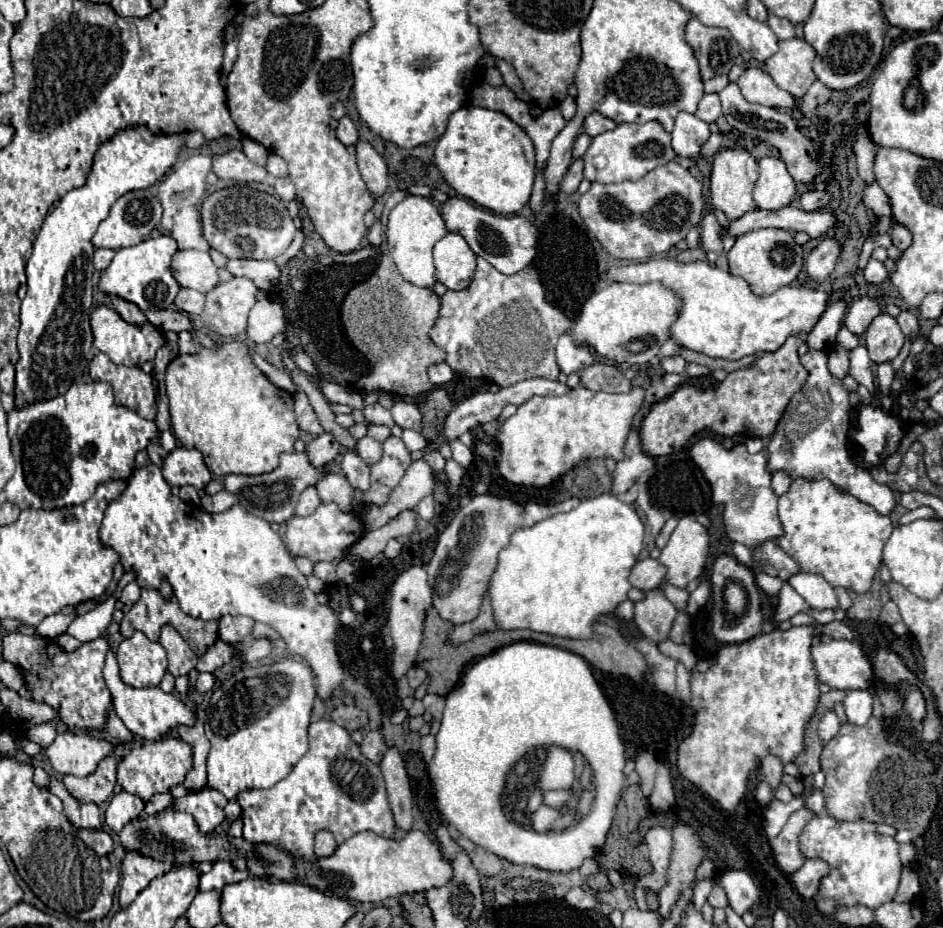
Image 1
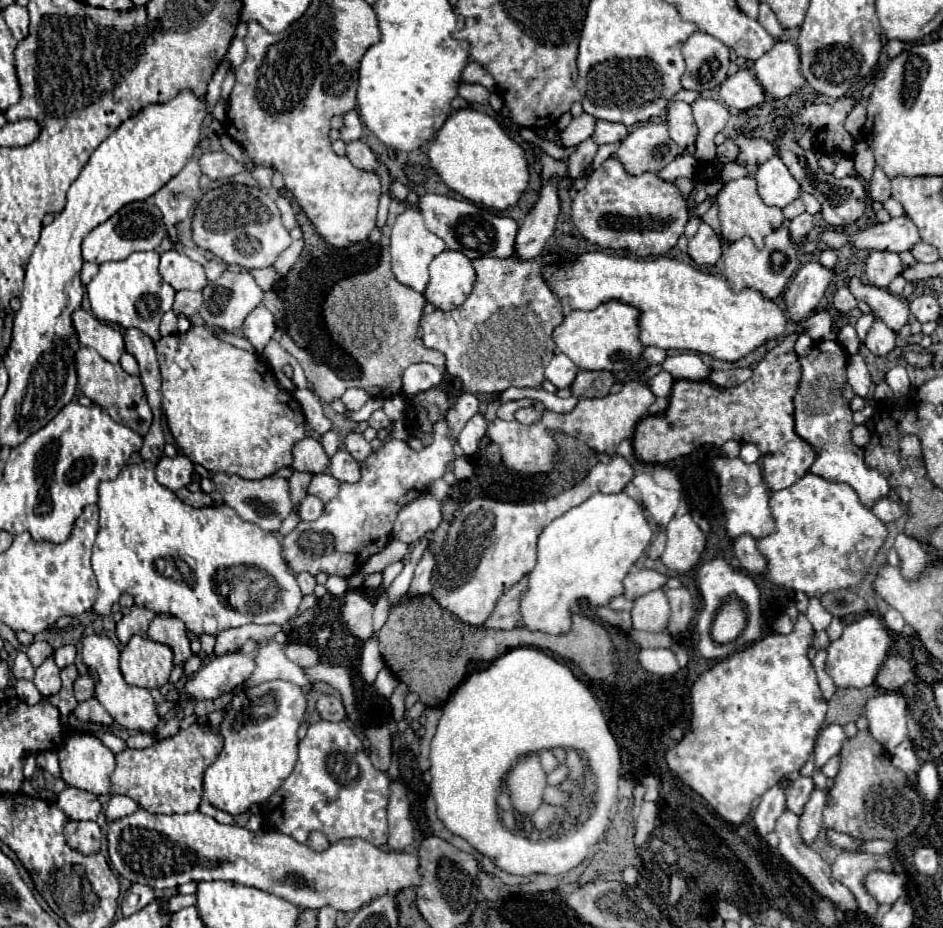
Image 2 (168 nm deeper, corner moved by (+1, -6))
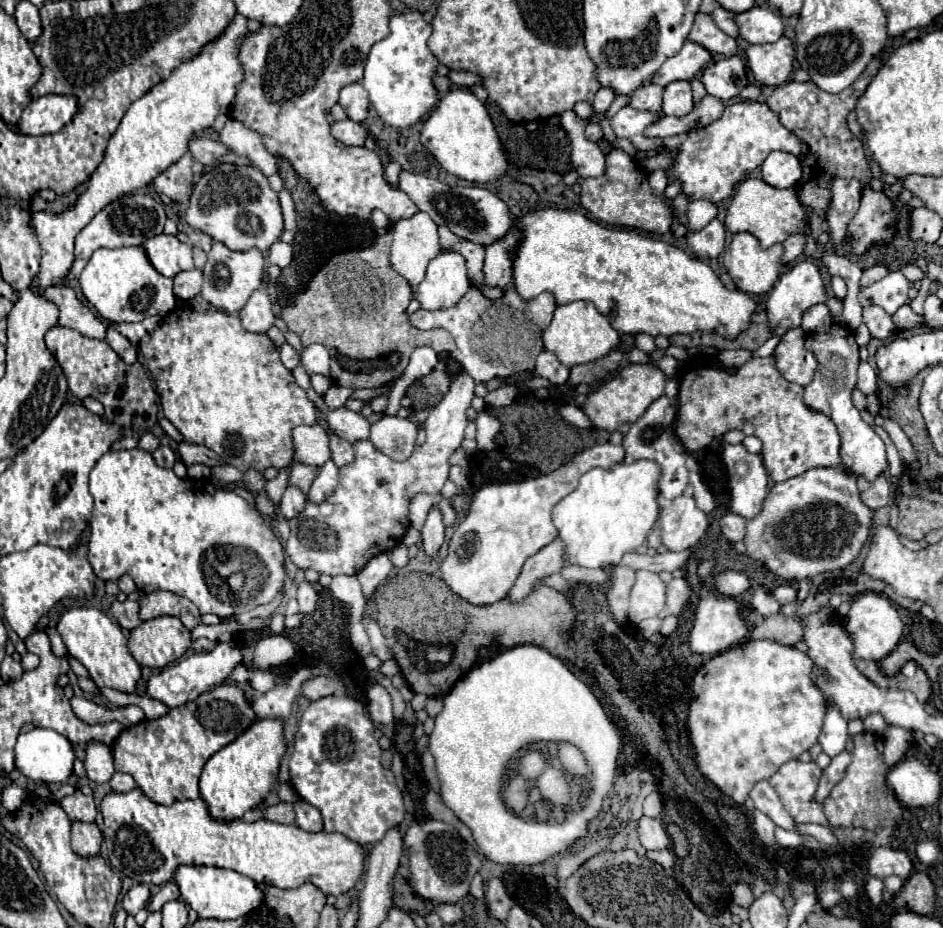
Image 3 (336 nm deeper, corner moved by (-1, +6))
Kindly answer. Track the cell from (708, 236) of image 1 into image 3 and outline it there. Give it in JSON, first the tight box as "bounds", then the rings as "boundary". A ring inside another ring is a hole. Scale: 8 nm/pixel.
{"bounds":[686,220,726,258],"boundary":[[[712,220],[700,232],[692,232],[686,238],[688,238],[688,248],[698,258],[718,258],[720,252],[724,250],[726,230],[720,220]]]}

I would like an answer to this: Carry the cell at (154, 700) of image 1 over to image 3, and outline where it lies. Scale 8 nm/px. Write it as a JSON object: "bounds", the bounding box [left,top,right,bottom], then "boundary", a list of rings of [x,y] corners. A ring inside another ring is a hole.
{"bounds":[56,608,140,692],"boundary":[[[70,608],[60,616],[56,630],[62,636],[68,652],[86,666],[96,686],[108,686],[120,692],[136,690],[136,684],[140,680],[140,666],[128,652],[128,640],[122,634],[120,626],[104,612],[96,608]]]}

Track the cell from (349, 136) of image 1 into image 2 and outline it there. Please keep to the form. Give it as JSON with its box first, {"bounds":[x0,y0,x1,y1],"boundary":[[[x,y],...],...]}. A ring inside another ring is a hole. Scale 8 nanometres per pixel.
{"bounds":[340,110,362,142],"boundary":[[[350,110],[344,116],[344,126],[340,128],[340,138],[344,142],[354,142],[360,138],[360,134],[362,134],[362,122],[360,122],[358,114],[354,110]]]}

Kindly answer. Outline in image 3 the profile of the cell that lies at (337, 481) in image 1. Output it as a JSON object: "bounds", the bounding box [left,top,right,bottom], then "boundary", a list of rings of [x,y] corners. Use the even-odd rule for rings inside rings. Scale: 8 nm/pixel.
{"bounds":[288,462,318,494],"boundary":[[[290,462],[288,466],[288,486],[302,490],[304,494],[308,494],[314,478],[318,474],[316,466],[308,466],[308,464],[298,464],[298,462]]]}

